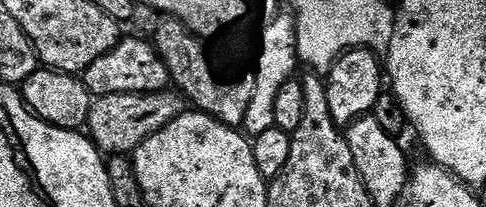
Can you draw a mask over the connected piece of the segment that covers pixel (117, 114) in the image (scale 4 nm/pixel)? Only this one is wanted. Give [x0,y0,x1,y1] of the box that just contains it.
[86,90,185,157]

